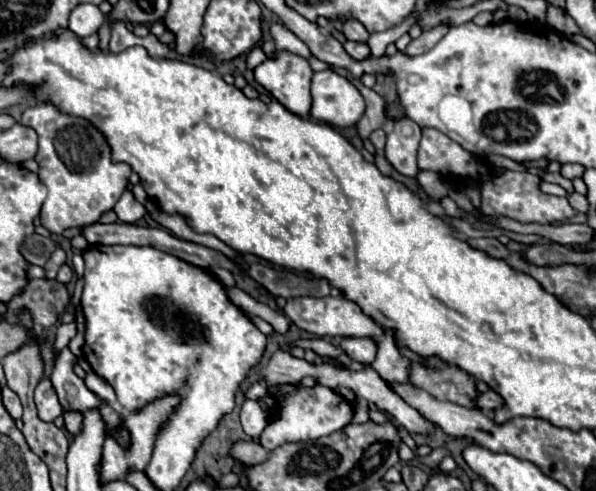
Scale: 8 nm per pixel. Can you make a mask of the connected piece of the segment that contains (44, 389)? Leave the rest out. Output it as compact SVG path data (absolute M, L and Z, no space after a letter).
M42 379L38 383L34 399L36 399L36 407L38 407L38 417L42 421L54 421L64 411L60 401L58 401L58 395L56 395L52 383L50 383L50 379Z

